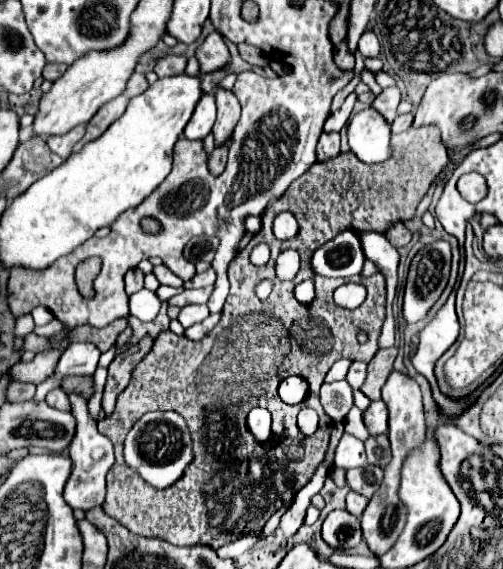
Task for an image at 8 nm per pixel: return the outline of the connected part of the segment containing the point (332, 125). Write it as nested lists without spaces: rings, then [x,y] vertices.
[[[352,92],[352,94],[346,96],[342,108],[336,110],[336,112],[326,120],[324,132],[340,132],[340,130],[346,126],[348,118],[350,118],[350,112],[352,112],[352,108],[354,108],[354,102],[356,102],[356,94]]]

